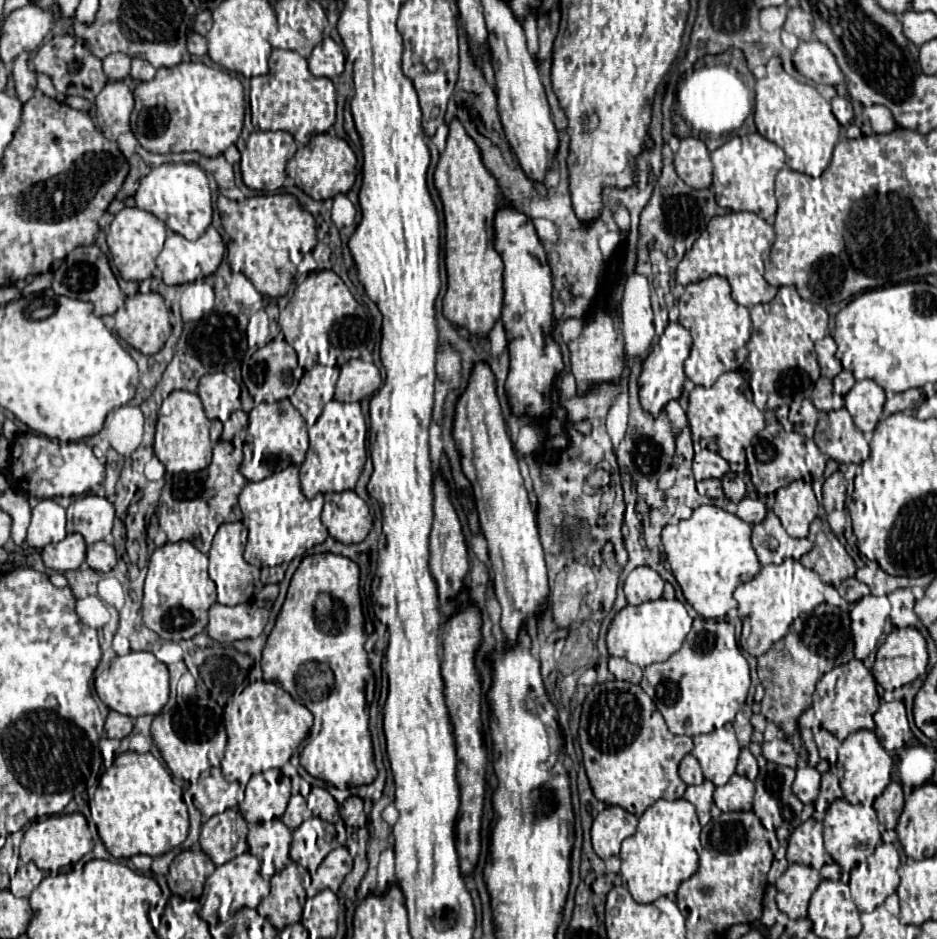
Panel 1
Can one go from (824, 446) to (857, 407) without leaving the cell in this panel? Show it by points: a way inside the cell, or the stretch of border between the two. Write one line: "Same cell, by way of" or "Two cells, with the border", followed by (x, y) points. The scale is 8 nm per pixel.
Two cells, with the border (844, 408), (846, 408), (848, 410), (848, 413), (850, 413), (850, 415), (852, 416), (852, 419), (854, 420), (856, 427), (867, 436)

